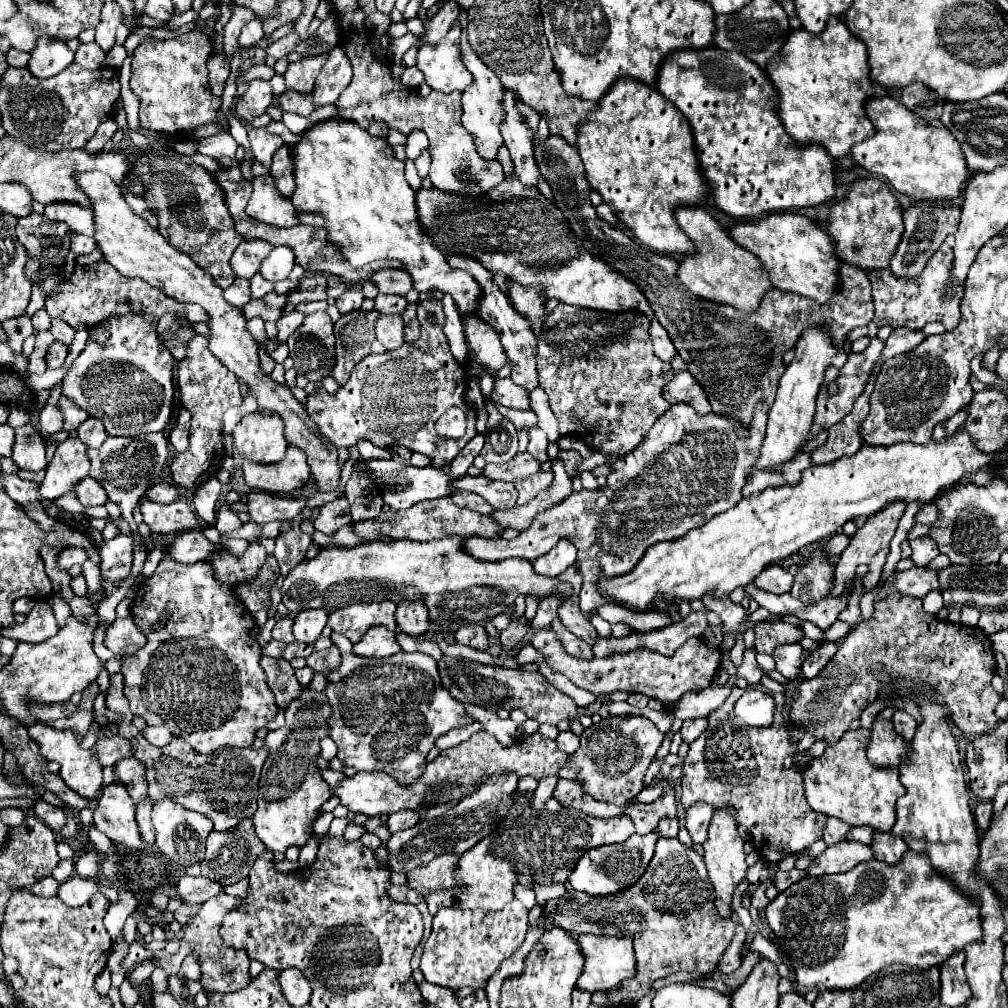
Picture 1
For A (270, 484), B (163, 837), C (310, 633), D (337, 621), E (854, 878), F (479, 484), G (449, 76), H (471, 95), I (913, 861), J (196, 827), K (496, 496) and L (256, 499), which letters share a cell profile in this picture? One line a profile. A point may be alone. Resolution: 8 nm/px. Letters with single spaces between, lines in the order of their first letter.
A
B J
C
D
E I
F K
G
H
L

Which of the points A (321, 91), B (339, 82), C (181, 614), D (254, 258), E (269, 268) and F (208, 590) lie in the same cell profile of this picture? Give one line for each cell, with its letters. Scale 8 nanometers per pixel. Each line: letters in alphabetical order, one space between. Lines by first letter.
A B
C F
D
E

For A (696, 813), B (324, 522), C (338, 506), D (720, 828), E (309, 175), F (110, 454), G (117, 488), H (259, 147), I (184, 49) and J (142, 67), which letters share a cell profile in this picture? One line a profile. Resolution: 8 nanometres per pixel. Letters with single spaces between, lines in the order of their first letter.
A
B C
D
E
F G
H
I J

